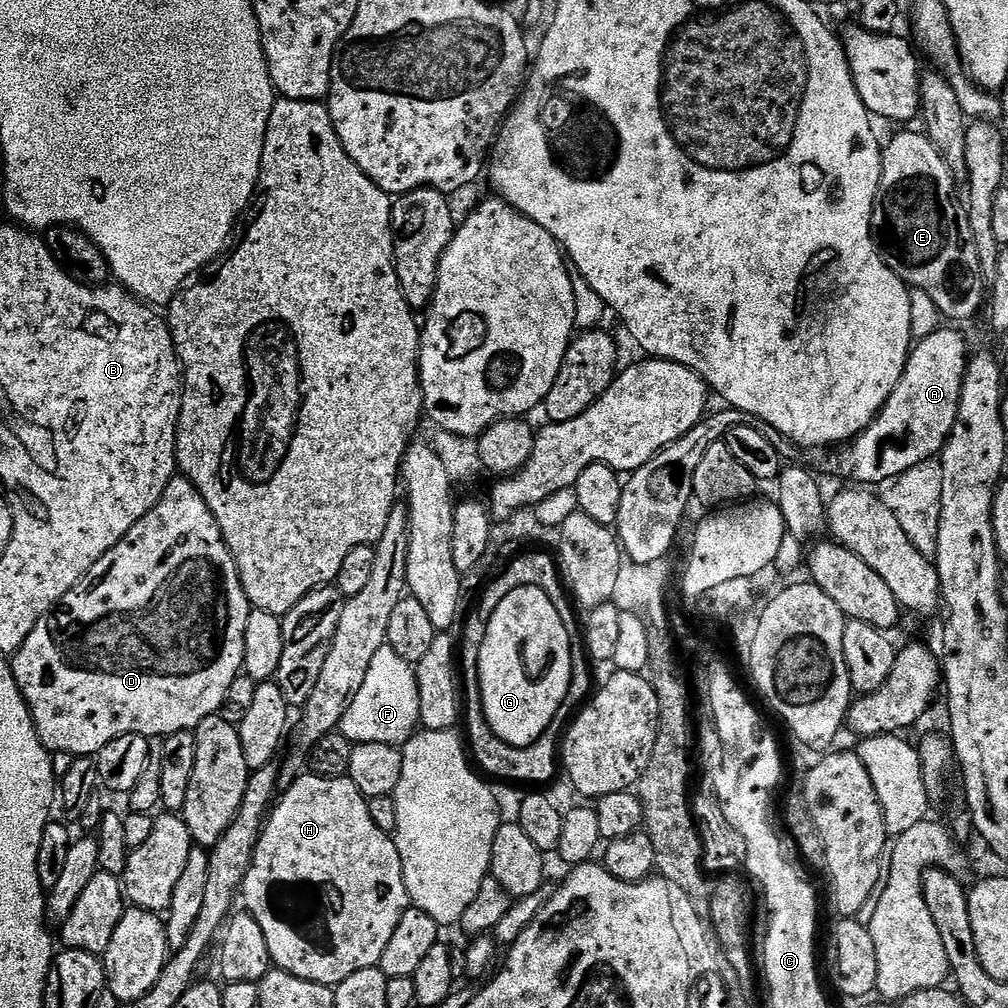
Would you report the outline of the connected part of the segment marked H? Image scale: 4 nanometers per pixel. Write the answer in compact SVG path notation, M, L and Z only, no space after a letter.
M304 774L291 784L283 795L281 800L279 797L275 801L260 833L252 855L252 863L248 865L248 873L245 875L242 887L243 907L256 919L258 926L262 926L262 934L266 936L266 946L272 955L272 963L277 969L310 982L335 986L355 971L379 965L382 950L386 950L386 942L390 942L390 934L394 934L394 926L398 926L398 918L402 918L405 908L410 904L403 880L402 858L399 857L393 837L389 833L378 830L378 826L374 826L374 818L370 818L368 800L358 790L358 786L354 786L352 780Z

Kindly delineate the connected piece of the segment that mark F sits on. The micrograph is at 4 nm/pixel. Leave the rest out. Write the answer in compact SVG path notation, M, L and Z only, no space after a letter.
M385 644L370 661L366 678L363 679L355 698L348 704L338 730L353 745L378 744L401 747L417 731L419 721L415 669L411 663L400 658L388 644Z

